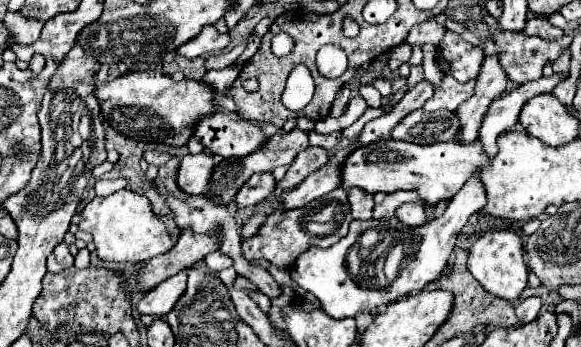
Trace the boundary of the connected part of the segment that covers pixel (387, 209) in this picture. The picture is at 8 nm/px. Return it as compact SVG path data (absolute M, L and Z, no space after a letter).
M396 191L390 193L380 205L374 207L374 219L390 219L396 215L396 209L402 203L410 203L410 201L418 201L416 191Z

